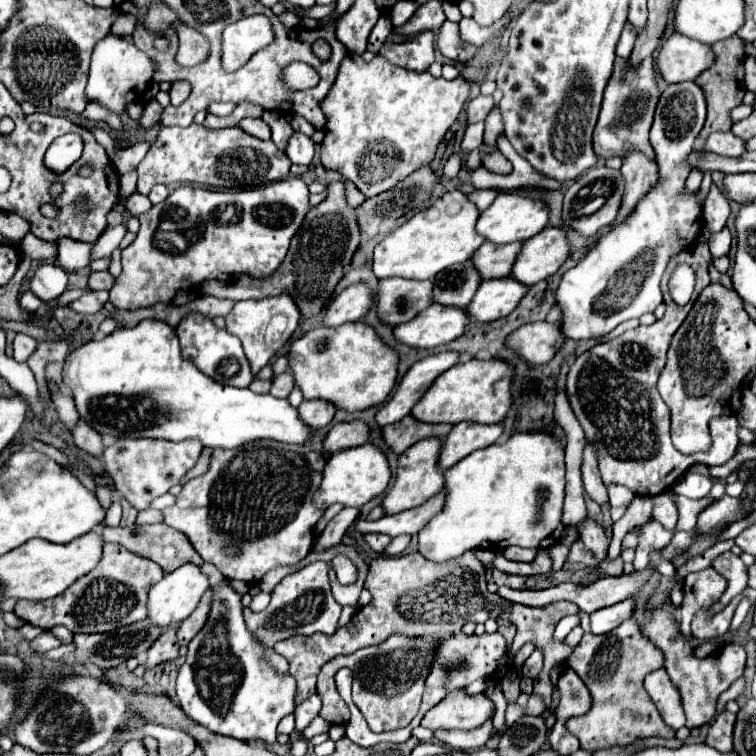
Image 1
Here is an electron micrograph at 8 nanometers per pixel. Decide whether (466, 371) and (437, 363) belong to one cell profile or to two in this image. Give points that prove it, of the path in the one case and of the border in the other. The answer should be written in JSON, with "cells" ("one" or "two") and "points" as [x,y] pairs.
{"cells":"two","points":[[411,415],[413,407],[420,401],[420,398],[424,397],[428,388],[446,370],[459,364],[463,359]]}

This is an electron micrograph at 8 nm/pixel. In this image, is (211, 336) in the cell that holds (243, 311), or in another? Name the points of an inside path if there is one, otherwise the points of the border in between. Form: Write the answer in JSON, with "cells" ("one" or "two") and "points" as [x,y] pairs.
{"cells":"two","points":[[226,329],[228,329],[230,334],[234,334],[234,336],[240,339],[244,354],[250,363],[255,379]]}

